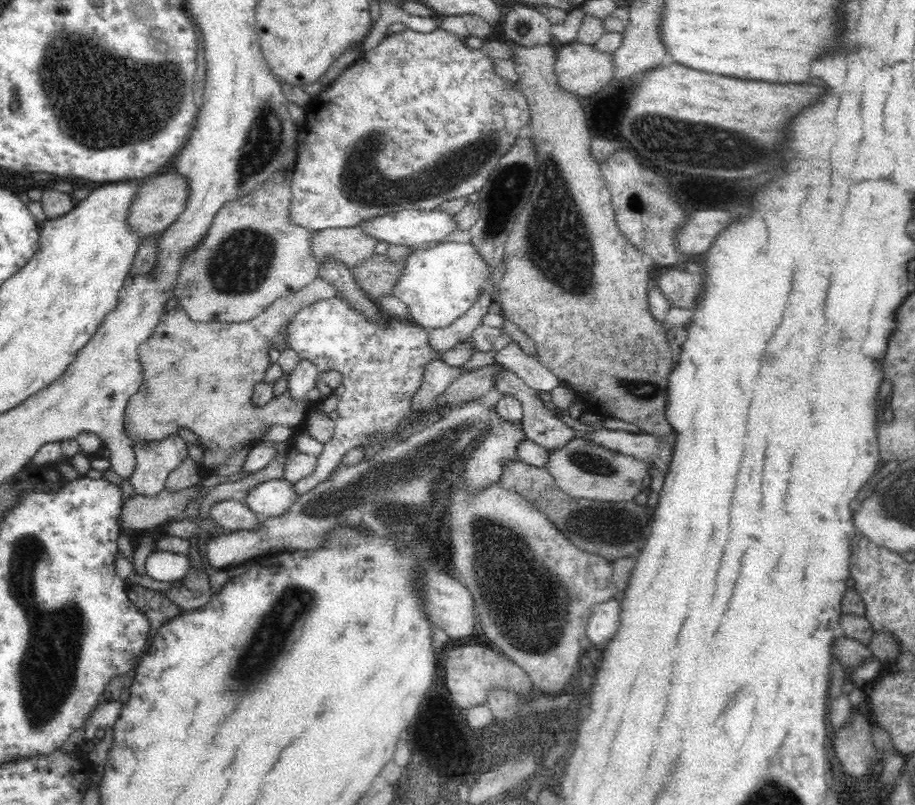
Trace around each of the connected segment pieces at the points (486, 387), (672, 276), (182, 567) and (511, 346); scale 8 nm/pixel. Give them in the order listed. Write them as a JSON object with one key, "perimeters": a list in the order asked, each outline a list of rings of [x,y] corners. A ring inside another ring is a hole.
{"perimeters":[[[[486,366],[475,369],[474,372],[469,372],[466,376],[454,380],[448,386],[448,390],[440,396],[440,400],[436,400],[432,410],[442,406],[442,404],[458,406],[458,404],[478,401],[481,396],[484,396],[494,387],[494,380],[496,380],[496,373],[498,372],[497,366]]],[[[666,270],[654,286],[658,287],[671,307],[689,310],[702,293],[702,275]]],[[[154,551],[145,562],[145,574],[160,582],[182,580],[189,572],[189,557],[183,554]]],[[[509,342],[501,352],[495,354],[494,361],[508,371],[516,373],[537,392],[551,392],[560,382],[559,378],[547,370],[537,358],[527,356],[517,342]]]]}

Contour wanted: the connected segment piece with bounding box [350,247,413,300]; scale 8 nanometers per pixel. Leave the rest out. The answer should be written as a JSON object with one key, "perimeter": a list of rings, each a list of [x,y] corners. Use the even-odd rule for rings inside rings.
{"perimeter":[[[410,247],[403,260],[388,261],[386,254],[372,252],[366,260],[350,267],[350,273],[354,275],[354,281],[360,290],[368,297],[380,300],[382,295],[394,294],[394,285],[403,273],[407,256],[412,253],[413,249]]]}

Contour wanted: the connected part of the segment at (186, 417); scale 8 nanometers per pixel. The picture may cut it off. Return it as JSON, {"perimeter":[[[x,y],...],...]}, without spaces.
{"perimeter":[[[319,276],[316,280],[313,280],[310,284],[308,284],[308,286],[304,287],[303,290],[300,290],[292,295],[286,295],[286,298],[276,300],[270,307],[267,308],[266,311],[259,314],[257,318],[247,320],[247,322],[222,323],[221,320],[215,320],[215,322],[208,323],[194,322],[194,320],[190,319],[189,315],[186,315],[186,311],[184,311],[184,309],[182,309],[179,305],[169,312],[164,312],[158,322],[158,326],[156,326],[154,334],[152,334],[150,338],[146,339],[146,342],[143,342],[137,348],[139,362],[143,367],[143,381],[139,386],[138,392],[136,392],[134,396],[130,397],[130,400],[127,402],[125,408],[123,426],[128,434],[128,437],[134,443],[142,441],[142,446],[150,446],[150,442],[152,441],[162,441],[164,438],[170,438],[170,436],[178,436],[178,430],[190,430],[190,432],[196,435],[196,439],[198,439],[197,445],[200,446],[200,448],[202,448],[202,452],[204,452],[204,457],[200,463],[200,468],[202,469],[204,476],[224,476],[224,478],[226,478],[226,476],[240,474],[240,472],[242,472],[242,464],[244,464],[246,456],[248,456],[252,448],[257,446],[257,443],[260,443],[262,440],[263,432],[261,431],[264,431],[267,427],[272,427],[272,424],[288,424],[288,429],[290,429],[290,422],[292,422],[292,420],[282,420],[282,418],[280,418],[280,414],[276,414],[276,412],[258,412],[258,410],[254,410],[255,405],[251,399],[254,384],[258,384],[258,382],[262,382],[262,380],[264,380],[264,372],[266,372],[268,364],[272,364],[271,362],[268,362],[268,348],[272,348],[272,340],[275,340],[274,336],[284,330],[284,326],[286,326],[288,319],[298,312],[300,308],[306,307],[307,304],[318,303],[319,300],[334,298],[342,299],[343,296],[337,292],[334,285],[327,283]]]}

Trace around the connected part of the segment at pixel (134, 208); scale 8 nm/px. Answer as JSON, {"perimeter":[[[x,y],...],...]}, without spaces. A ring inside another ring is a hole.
{"perimeter":[[[165,173],[154,178],[145,178],[138,188],[138,194],[131,199],[126,225],[130,225],[130,229],[142,239],[159,235],[178,218],[178,214],[182,214],[183,207],[186,206],[186,196],[186,179],[180,174]]]}

